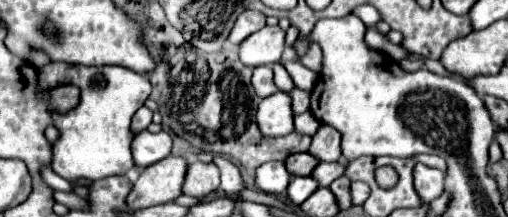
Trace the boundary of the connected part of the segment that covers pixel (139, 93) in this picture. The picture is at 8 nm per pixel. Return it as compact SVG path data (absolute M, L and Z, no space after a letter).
M50 62L38 70L38 82L42 88L54 88L60 84L74 84L80 88L80 104L70 114L56 116L54 126L60 130L58 142L54 142L52 170L74 182L78 178L102 180L116 174L126 174L132 166L130 120L134 112L144 104L152 86L148 78L124 66L76 66L64 62Z

